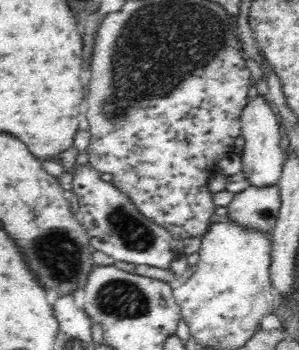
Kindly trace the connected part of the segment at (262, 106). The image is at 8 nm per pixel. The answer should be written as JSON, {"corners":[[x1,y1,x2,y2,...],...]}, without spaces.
{"corners":[[252,91,248,98,248,104,243,108,242,134,246,146,242,156,243,171,248,176,250,184,263,185,279,180,283,163,283,150,280,147,280,125,274,107,270,103,268,94]]}

